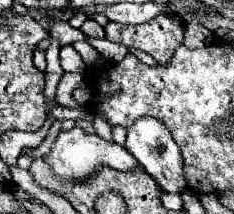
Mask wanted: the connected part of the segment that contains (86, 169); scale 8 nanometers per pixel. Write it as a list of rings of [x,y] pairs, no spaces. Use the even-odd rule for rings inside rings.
[[[74,127],[72,131],[60,133],[56,143],[54,143],[54,147],[52,147],[52,151],[44,159],[52,165],[52,169],[54,169],[54,173],[58,177],[68,177],[68,179],[90,177],[102,165],[108,165],[112,169],[125,172],[132,171],[138,167],[138,161],[134,159],[134,155],[128,149],[120,147],[118,143],[104,141],[98,135],[88,135],[78,127]]]

